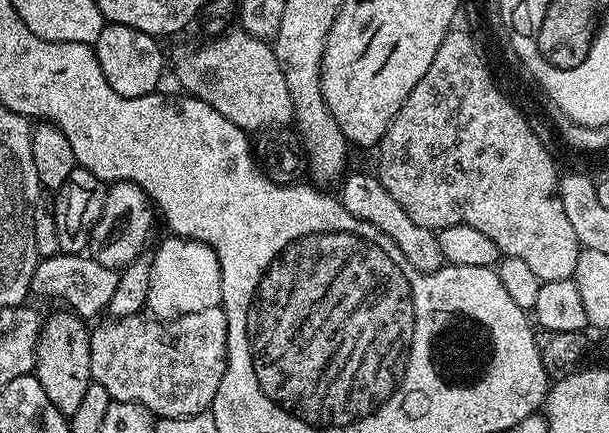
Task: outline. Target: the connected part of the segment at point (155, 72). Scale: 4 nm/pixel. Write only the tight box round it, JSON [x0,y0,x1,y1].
[93,22,165,98]

